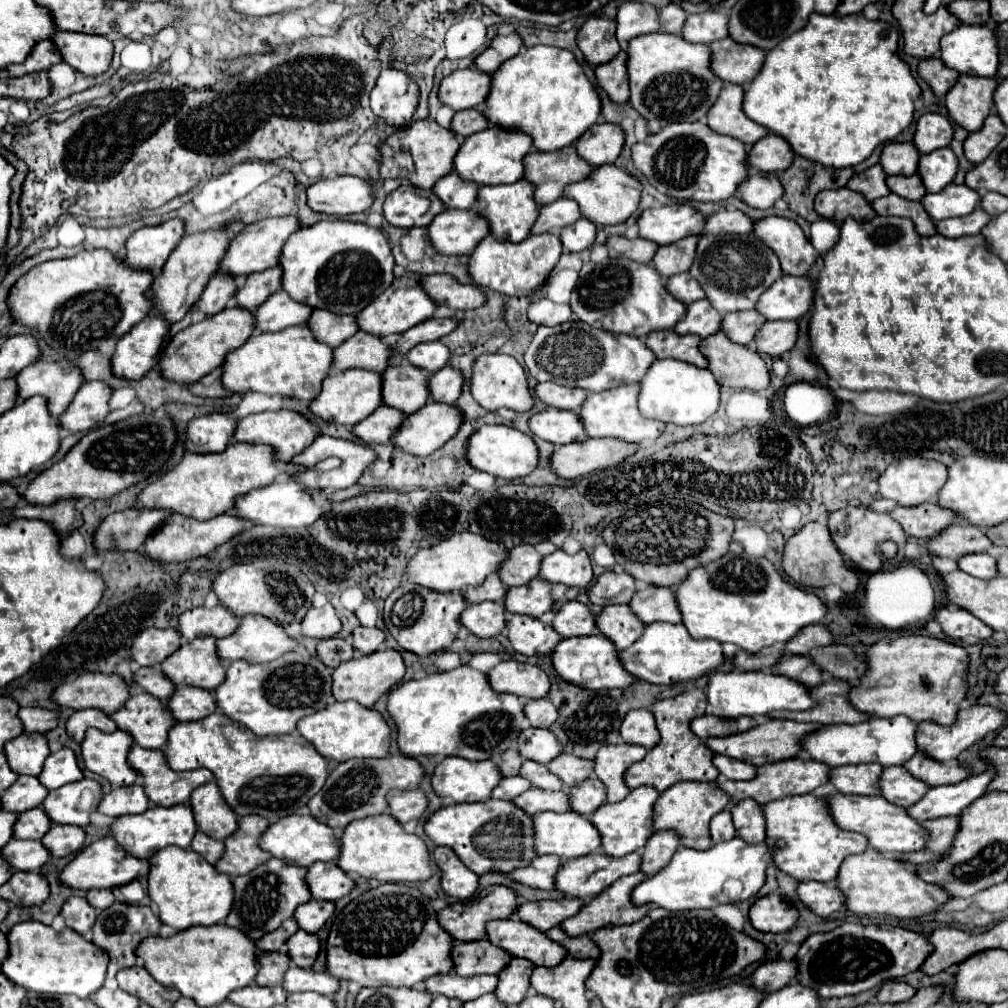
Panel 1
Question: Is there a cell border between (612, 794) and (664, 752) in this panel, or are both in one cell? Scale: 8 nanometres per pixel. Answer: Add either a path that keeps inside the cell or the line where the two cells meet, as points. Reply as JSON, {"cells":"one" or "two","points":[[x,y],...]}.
{"cells":"two","points":[[630,789],[625,785],[624,772],[632,764],[644,758],[647,750]]}

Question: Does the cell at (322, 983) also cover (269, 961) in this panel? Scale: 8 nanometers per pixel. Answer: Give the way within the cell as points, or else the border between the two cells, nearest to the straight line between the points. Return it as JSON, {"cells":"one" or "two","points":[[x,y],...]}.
{"cells":"two","points":[[281,986],[281,983],[284,979],[284,974],[288,971],[288,968],[292,964]]}

